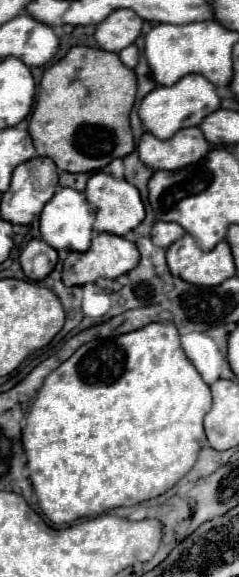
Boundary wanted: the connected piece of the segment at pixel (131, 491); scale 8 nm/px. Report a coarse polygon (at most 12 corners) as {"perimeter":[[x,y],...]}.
{"perimeter":[[174,324],[80,346],[22,444],[54,524],[194,466],[212,398]]}

